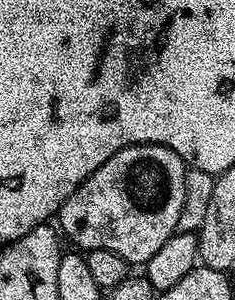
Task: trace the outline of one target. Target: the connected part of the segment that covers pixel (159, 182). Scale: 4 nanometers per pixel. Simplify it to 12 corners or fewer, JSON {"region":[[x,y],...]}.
{"region":[[140,144],[104,160],[57,225],[144,264],[179,229],[186,163]]}

